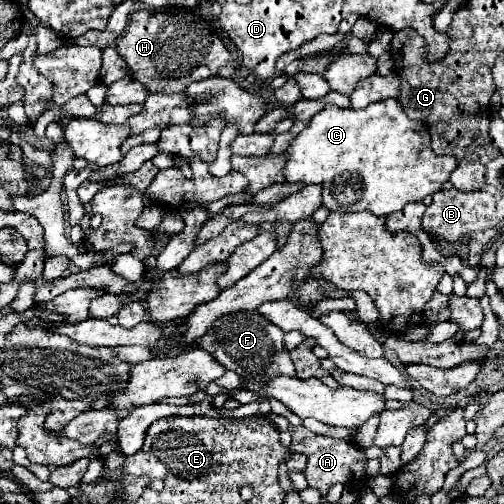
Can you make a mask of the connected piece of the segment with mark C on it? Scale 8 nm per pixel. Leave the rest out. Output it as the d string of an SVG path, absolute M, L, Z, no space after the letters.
M393 97L371 103L365 109L341 109L331 103L325 105L325 109L311 119L309 127L293 139L285 153L289 155L283 169L285 179L289 183L321 183L323 205L331 211L371 211L373 215L385 217L401 211L411 201L423 201L427 195L441 191L443 183L449 181L457 167L455 157L435 155L427 123L409 119L403 105Z

